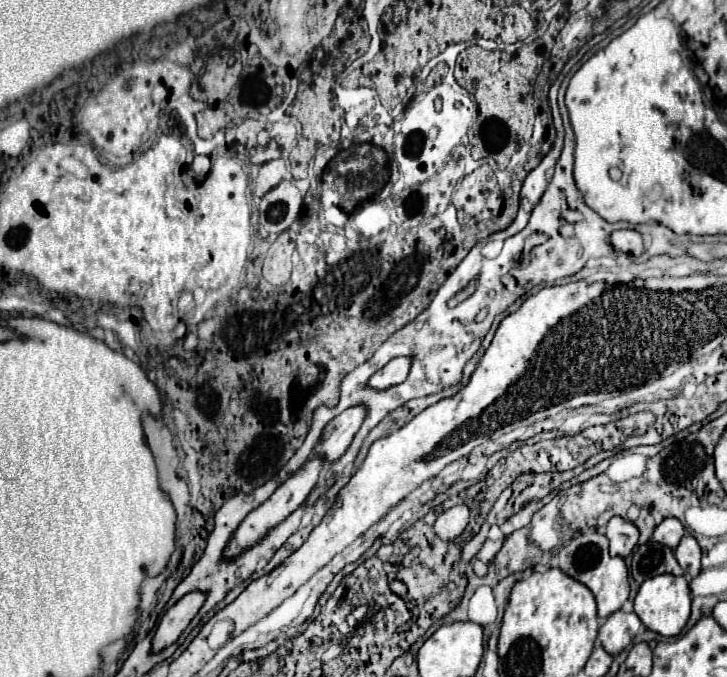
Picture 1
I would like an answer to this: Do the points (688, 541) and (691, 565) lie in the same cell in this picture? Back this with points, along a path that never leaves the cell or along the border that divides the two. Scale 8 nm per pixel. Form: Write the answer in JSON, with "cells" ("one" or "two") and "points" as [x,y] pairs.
{"cells":"one","points":[[695,564]]}

